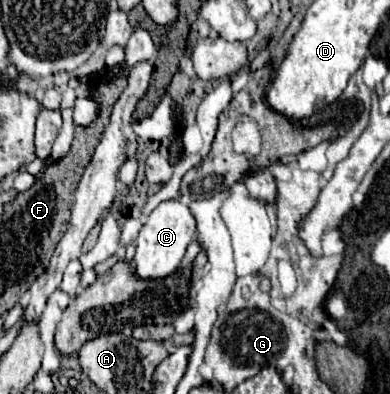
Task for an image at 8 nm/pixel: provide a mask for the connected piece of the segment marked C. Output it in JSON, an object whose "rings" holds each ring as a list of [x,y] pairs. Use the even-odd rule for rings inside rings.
{"rings":[[[181,200],[161,202],[151,212],[151,216],[147,218],[145,226],[139,232],[135,258],[131,262],[135,276],[143,280],[163,280],[165,276],[177,274],[181,258],[185,256],[187,246],[193,242],[193,234],[195,234],[195,218],[189,212],[189,208]]]}

